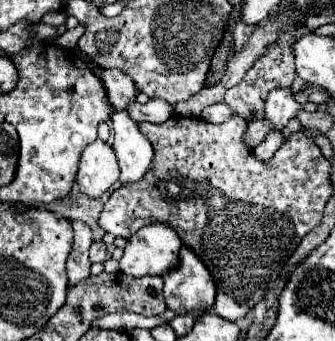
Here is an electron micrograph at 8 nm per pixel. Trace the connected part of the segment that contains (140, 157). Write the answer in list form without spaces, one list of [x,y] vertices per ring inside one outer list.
[[[125,110],[115,112],[111,116],[113,126],[113,148],[119,160],[121,176],[115,186],[133,184],[151,168],[153,164],[153,146],[151,142],[139,132],[137,122],[129,118]]]

